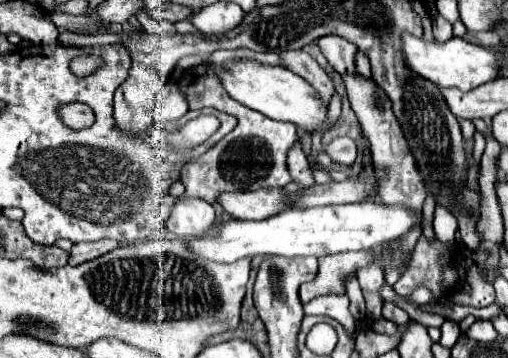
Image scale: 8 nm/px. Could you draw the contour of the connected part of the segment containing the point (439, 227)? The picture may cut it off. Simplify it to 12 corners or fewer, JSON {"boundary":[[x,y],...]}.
{"boundary":[[435,207],[433,229],[439,241],[451,243],[457,219],[443,207]]}

